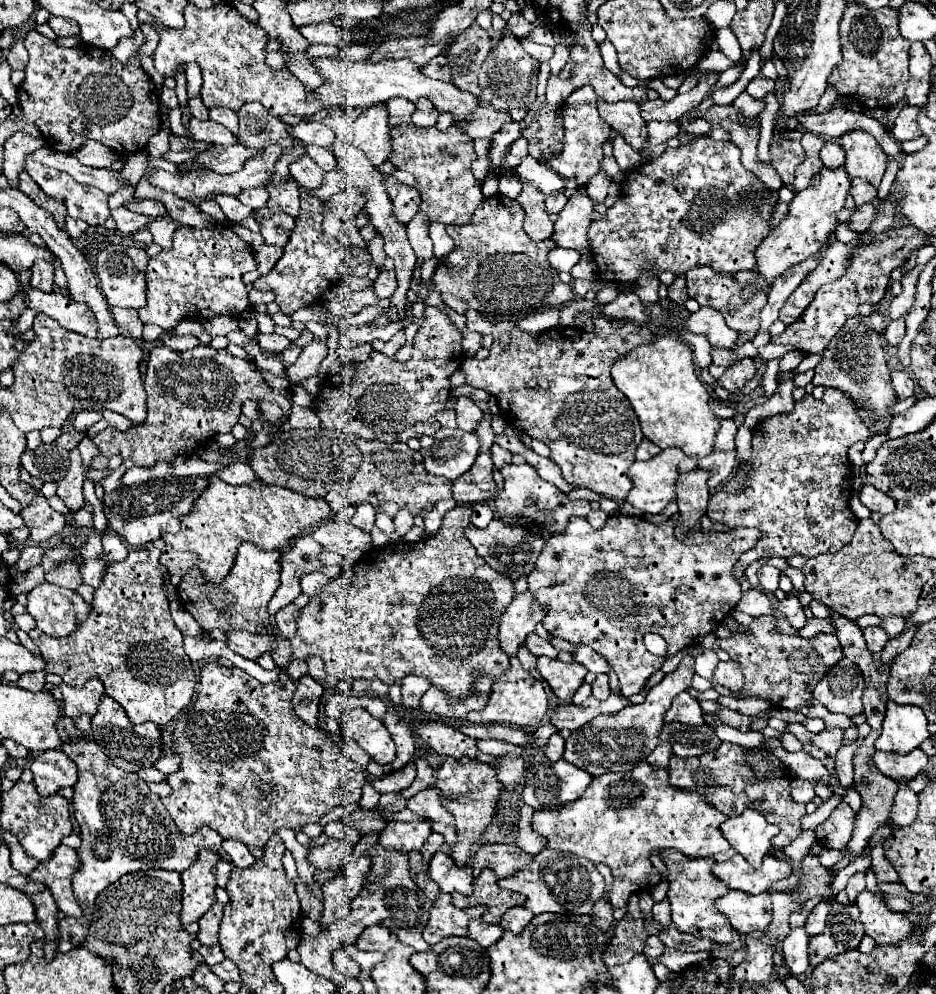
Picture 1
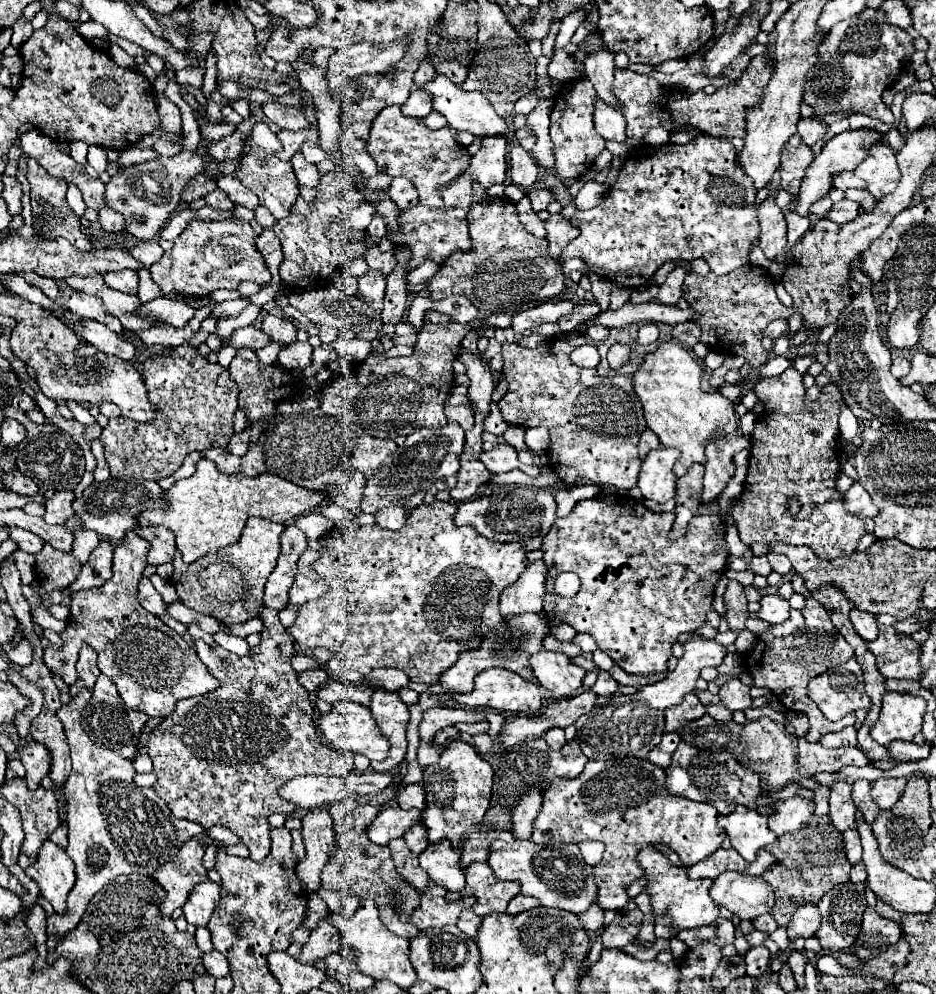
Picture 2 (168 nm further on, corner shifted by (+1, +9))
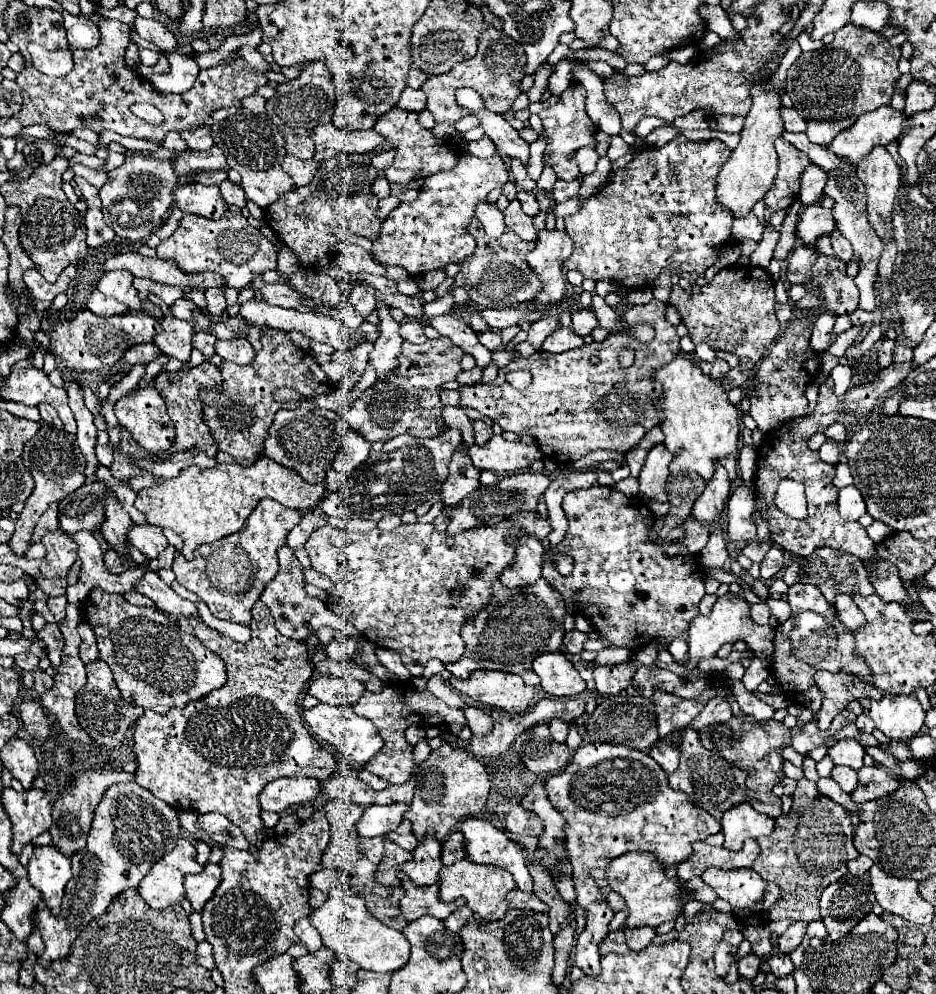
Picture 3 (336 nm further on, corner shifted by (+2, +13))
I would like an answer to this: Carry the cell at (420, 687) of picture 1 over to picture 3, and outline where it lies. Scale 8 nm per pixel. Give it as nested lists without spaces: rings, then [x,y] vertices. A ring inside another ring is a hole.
[[[474,670],[468,680],[450,678],[450,686],[472,700],[500,708],[512,714],[526,712],[534,698],[534,688],[526,686],[518,674],[510,672],[494,672],[494,670]]]

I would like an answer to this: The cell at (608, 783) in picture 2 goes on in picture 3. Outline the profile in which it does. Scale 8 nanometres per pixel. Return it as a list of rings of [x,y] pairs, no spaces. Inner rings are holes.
[[[584,744],[576,750],[570,764],[546,778],[546,792],[550,804],[564,816],[564,848],[568,852],[570,864],[574,868],[574,882],[576,882],[576,902],[586,912],[586,930],[576,940],[574,962],[586,974],[596,976],[600,972],[600,942],[608,934],[608,924],[614,918],[614,910],[608,902],[582,902],[582,890],[586,880],[590,880],[590,868],[596,868],[600,862],[618,858],[618,854],[630,850],[648,850],[658,856],[662,864],[680,864],[684,858],[692,854],[692,842],[706,840],[708,836],[720,832],[720,822],[714,820],[706,810],[692,804],[692,800],[668,786],[666,772],[660,768],[656,760],[652,760],[646,752],[632,750],[626,746],[612,746],[612,744]]]

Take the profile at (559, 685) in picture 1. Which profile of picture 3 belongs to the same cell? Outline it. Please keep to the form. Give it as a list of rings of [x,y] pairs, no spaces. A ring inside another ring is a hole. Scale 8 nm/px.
[[[544,652],[532,662],[532,670],[540,676],[544,692],[552,696],[578,696],[586,690],[586,682],[562,652]]]

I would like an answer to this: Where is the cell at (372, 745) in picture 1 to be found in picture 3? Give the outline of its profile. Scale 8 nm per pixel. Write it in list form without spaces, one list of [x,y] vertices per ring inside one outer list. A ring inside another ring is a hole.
[[[318,704],[314,708],[304,708],[304,718],[310,726],[310,732],[324,740],[326,744],[330,744],[336,752],[340,752],[342,756],[350,758],[356,764],[366,764],[370,758],[374,758],[380,748],[384,746],[376,726],[372,720],[362,718],[354,712],[354,708],[350,704],[340,704],[340,706],[330,706],[330,704]]]

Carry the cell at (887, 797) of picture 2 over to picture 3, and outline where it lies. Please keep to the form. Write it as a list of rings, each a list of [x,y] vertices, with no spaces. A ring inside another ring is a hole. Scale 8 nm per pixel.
[[[864,766],[858,772],[858,788],[850,796],[852,796],[852,800],[856,800],[860,804],[872,802],[876,798],[882,798],[884,794],[892,794],[898,786],[900,786],[900,780],[892,772],[888,772],[880,766],[872,766],[872,768]]]

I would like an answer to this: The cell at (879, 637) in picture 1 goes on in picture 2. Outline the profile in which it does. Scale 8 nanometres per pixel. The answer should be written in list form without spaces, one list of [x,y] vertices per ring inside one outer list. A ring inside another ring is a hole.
[[[851,608],[849,610],[849,620],[853,624],[853,628],[857,630],[857,634],[863,638],[863,640],[873,640],[877,638],[877,622],[875,622],[875,616],[869,614],[869,612],[861,612],[859,608]]]

